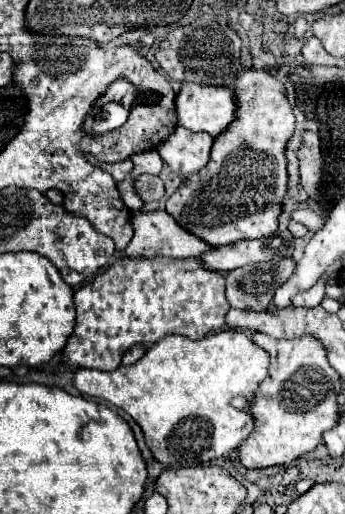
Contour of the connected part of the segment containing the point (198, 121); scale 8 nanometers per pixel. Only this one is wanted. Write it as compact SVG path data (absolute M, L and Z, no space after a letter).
M182 82L176 94L176 112L180 126L218 136L234 120L234 92L224 86Z

